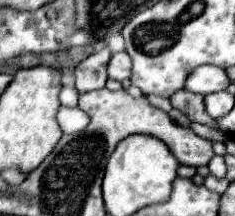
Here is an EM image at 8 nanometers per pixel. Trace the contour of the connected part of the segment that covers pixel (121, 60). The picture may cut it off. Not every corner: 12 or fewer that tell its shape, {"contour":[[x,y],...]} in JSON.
{"contour":[[127,51],[111,57],[107,73],[111,79],[131,77],[131,57]]}

